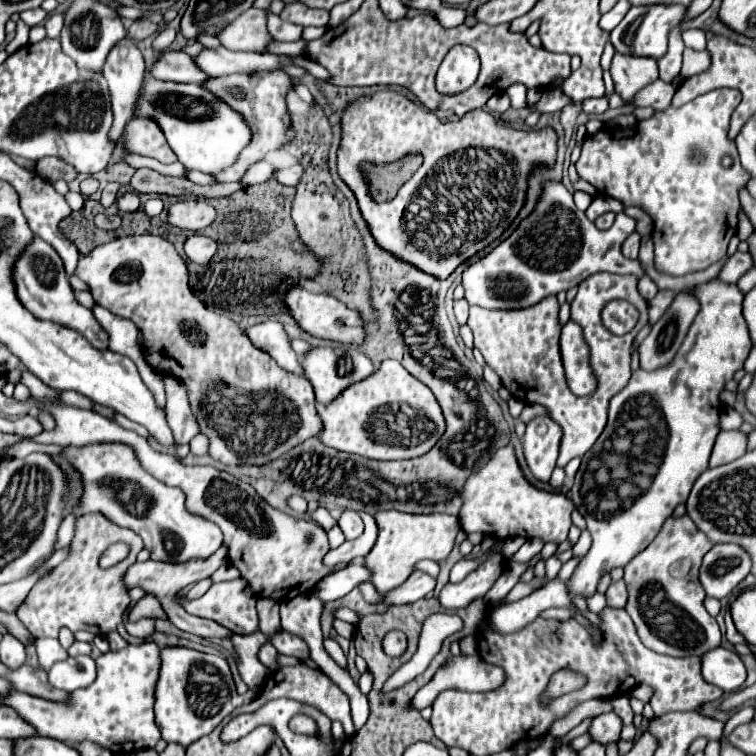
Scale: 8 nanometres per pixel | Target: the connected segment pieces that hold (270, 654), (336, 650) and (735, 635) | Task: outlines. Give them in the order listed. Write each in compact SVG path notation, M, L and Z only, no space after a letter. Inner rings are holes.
M265 642L259 650L259 660L261 664L265 664L269 670L275 670L277 668L277 650L271 642Z
M332 638L325 639L323 645L330 657L340 667L347 670L347 658L340 645Z
M725 612L725 626L727 626L727 634L725 634L725 636L727 636L727 640L729 640L731 644L741 644L741 642L745 642L745 640L743 640L743 636L735 630L733 620L729 618L729 614L727 614L727 612Z

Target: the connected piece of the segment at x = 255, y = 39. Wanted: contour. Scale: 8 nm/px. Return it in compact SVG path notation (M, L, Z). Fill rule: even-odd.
M249 8L221 34L221 44L235 52L267 52L273 36L267 30L267 10Z

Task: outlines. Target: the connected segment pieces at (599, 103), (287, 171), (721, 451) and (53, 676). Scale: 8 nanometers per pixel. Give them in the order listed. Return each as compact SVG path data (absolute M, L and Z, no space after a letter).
M587 98L583 100L583 112L585 114L601 114L607 110L607 98Z
M293 166L293 168L281 168L277 174L275 174L275 178L281 182L281 184L287 184L287 186L295 186L295 184L299 184L301 182L301 172L303 168L301 166Z
M725 430L717 436L709 468L729 464L747 452L747 434L741 430Z
M91 656L81 658L67 658L63 662L57 662L49 670L49 682L65 692L73 692L79 688L87 688L95 682L97 666Z

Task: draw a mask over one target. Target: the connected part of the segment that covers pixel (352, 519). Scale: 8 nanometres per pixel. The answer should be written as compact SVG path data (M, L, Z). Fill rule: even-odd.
M345 510L341 514L341 518L337 520L337 524L343 530L347 540L355 540L355 538L359 538L363 534L363 522L361 522L359 514L353 512L353 510Z

